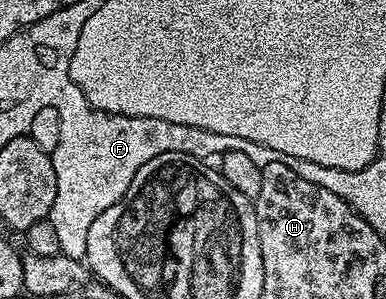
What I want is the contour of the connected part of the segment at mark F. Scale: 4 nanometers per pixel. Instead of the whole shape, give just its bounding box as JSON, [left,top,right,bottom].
[49,91,177,260]

